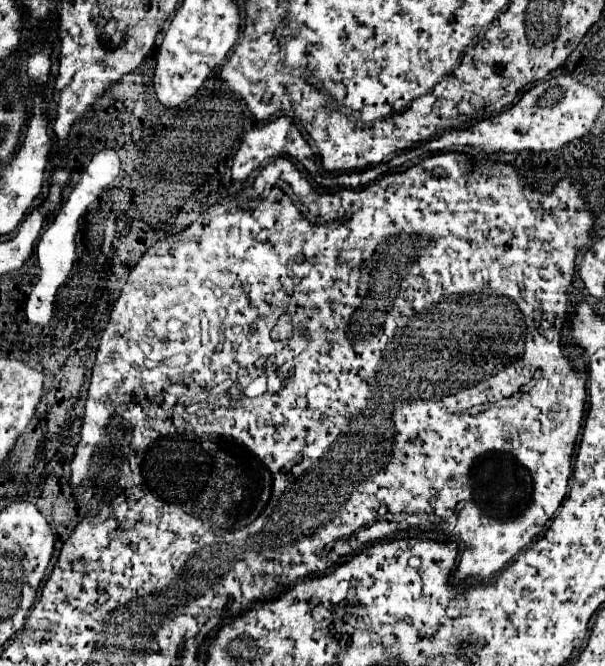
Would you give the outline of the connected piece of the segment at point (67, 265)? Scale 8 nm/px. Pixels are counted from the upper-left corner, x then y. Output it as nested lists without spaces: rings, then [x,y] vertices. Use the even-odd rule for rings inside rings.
[[[101,149],[97,155],[93,155],[91,163],[87,165],[87,169],[83,171],[83,177],[81,181],[73,187],[73,191],[69,193],[67,201],[63,203],[61,211],[57,213],[55,221],[51,223],[51,227],[43,233],[43,237],[39,239],[37,247],[35,249],[37,260],[41,265],[41,277],[35,285],[35,289],[31,291],[29,295],[29,301],[27,301],[27,319],[33,323],[33,325],[39,325],[39,327],[49,327],[53,323],[53,319],[57,317],[57,309],[55,309],[55,293],[57,293],[57,287],[67,279],[73,263],[75,263],[75,237],[77,237],[77,231],[79,231],[79,219],[83,215],[83,211],[87,209],[89,203],[93,203],[99,193],[109,187],[117,175],[119,175],[119,157],[117,157],[117,151],[115,149]]]

